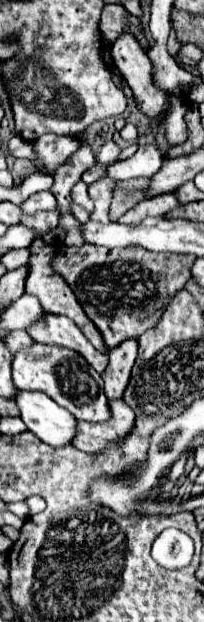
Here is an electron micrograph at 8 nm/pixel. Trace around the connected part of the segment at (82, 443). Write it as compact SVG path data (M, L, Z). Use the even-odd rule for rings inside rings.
M110 401L112 405L112 421L104 425L92 425L88 421L80 423L80 433L76 435L76 441L72 443L76 449L92 455L100 455L104 449L108 449L114 443L120 443L126 439L134 429L134 411L124 401Z

